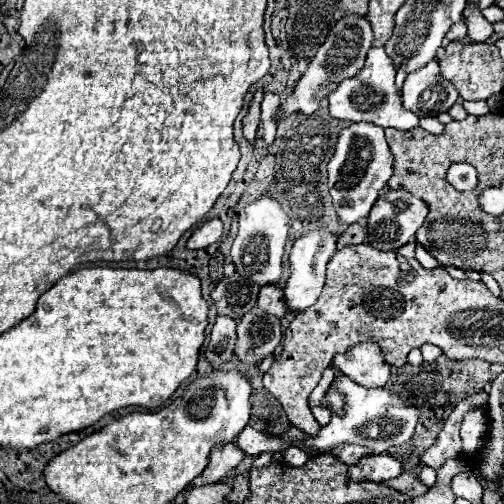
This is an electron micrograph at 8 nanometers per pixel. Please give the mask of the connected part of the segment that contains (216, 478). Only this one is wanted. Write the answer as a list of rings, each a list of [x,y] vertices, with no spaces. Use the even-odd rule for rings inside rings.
[[[234,442],[214,448],[210,452],[210,460],[208,466],[204,468],[204,472],[196,478],[194,484],[214,484],[220,482],[226,474],[230,474],[244,458],[244,452],[240,452],[240,448],[236,448]]]

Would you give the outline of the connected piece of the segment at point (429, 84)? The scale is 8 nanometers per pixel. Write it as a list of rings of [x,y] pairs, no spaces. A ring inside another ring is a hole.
[[[436,60],[428,62],[426,68],[408,74],[404,80],[402,104],[406,110],[416,116],[438,116],[440,112],[448,112],[458,100],[458,92],[442,78],[440,66]],[[444,88],[444,90],[430,90]]]

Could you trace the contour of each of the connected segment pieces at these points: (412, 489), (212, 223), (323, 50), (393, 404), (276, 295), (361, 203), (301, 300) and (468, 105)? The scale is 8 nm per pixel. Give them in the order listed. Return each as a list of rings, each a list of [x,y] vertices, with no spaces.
[[[402,472],[400,476],[396,476],[392,480],[386,480],[386,484],[388,484],[388,488],[394,488],[394,490],[398,490],[398,492],[410,496],[410,498],[422,496],[428,490],[424,484],[420,484],[418,476],[410,474],[410,472]]]
[[[218,218],[206,220],[202,226],[198,226],[192,236],[188,238],[188,250],[200,250],[200,248],[208,248],[210,244],[214,244],[218,238],[222,236],[222,222]]]
[[[344,14],[336,24],[330,26],[330,32],[328,32],[324,44],[310,58],[308,70],[298,80],[294,94],[280,106],[280,114],[276,116],[276,120],[280,120],[282,116],[288,116],[292,112],[304,112],[304,114],[316,112],[320,106],[320,100],[326,98],[326,94],[332,92],[332,88],[336,88],[336,84],[340,84],[340,80],[354,76],[364,66],[364,58],[366,58],[366,52],[372,48],[372,42],[374,42],[374,34],[372,34],[372,28],[370,28],[370,22],[366,20],[366,16]]]
[[[344,374],[334,376],[334,380],[330,382],[326,394],[332,394],[332,392],[336,392],[344,398],[342,414],[332,412],[330,424],[320,426],[320,432],[316,436],[310,436],[306,432],[302,432],[294,424],[288,424],[284,434],[280,434],[280,438],[286,446],[302,446],[310,456],[314,456],[314,454],[330,452],[330,450],[334,450],[342,444],[360,444],[360,446],[366,446],[372,454],[382,454],[390,446],[404,444],[412,438],[414,426],[418,422],[418,410],[414,406],[404,404],[394,392],[388,392],[384,388],[368,390],[368,388],[352,382]]]
[[[262,286],[260,294],[258,294],[258,308],[276,318],[282,318],[286,314],[286,308],[284,308],[284,302],[280,300],[280,288]]]
[[[356,122],[344,128],[338,136],[334,156],[328,162],[328,190],[334,200],[338,220],[342,224],[354,224],[360,218],[366,218],[390,176],[392,154],[384,138],[384,128],[374,122]]]
[[[328,228],[310,230],[310,232],[302,234],[298,240],[294,240],[292,252],[290,252],[290,272],[292,274],[286,282],[286,286],[282,288],[288,312],[304,312],[312,304],[316,304],[316,300],[320,298],[322,288],[324,288],[326,264],[330,262],[330,258],[336,252],[336,242],[338,242],[338,236],[334,232],[330,232]]]
[[[464,101],[463,107],[468,114],[474,116],[483,116],[490,112],[486,101]]]

